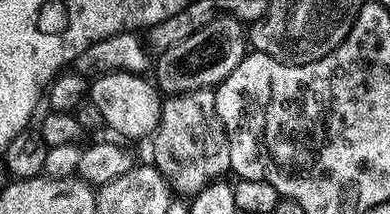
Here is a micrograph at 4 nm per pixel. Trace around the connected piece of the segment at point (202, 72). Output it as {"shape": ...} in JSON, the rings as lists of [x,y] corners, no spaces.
{"shape":[[[220,17],[212,21],[212,25],[204,25],[200,33],[192,33],[188,41],[180,41],[180,45],[172,45],[172,49],[162,51],[152,79],[166,97],[214,89],[224,81],[224,77],[228,77],[228,73],[232,73],[232,69],[236,69],[236,65],[240,65],[247,53],[248,35],[243,24],[229,17]]]}

